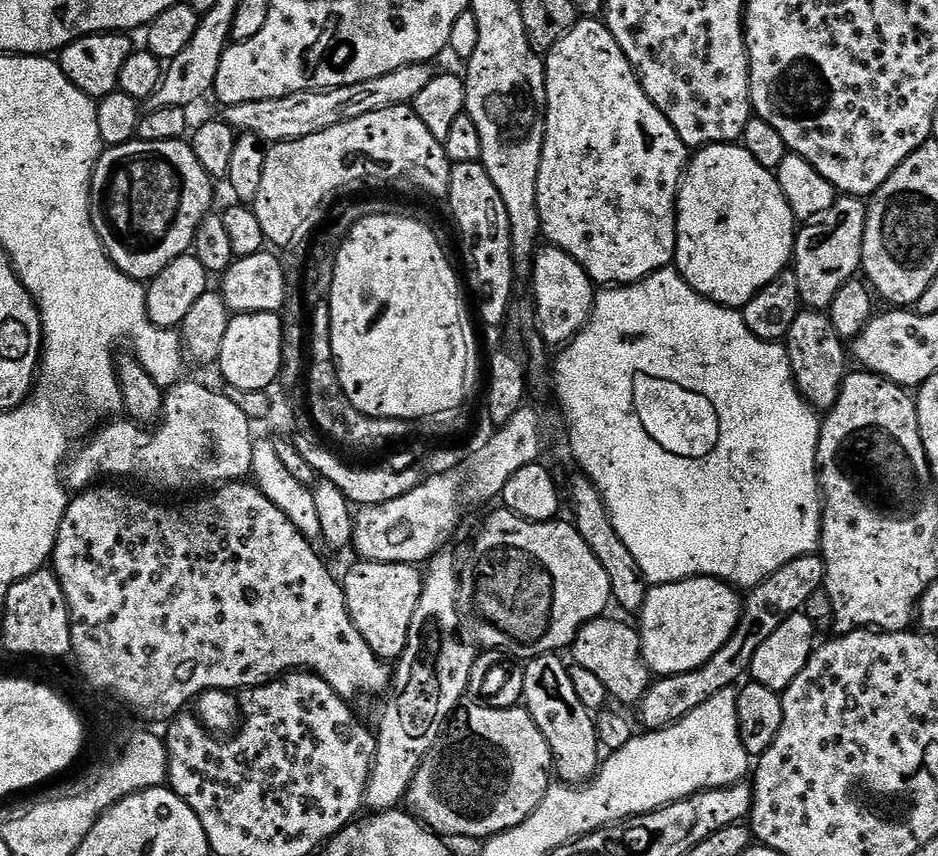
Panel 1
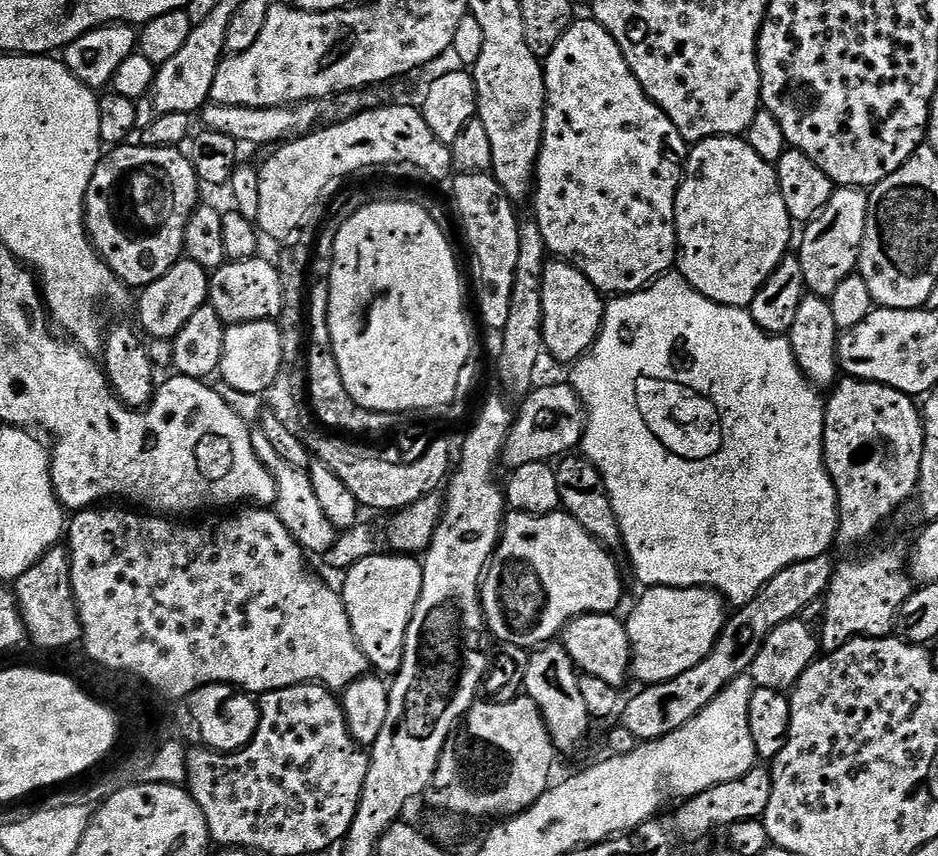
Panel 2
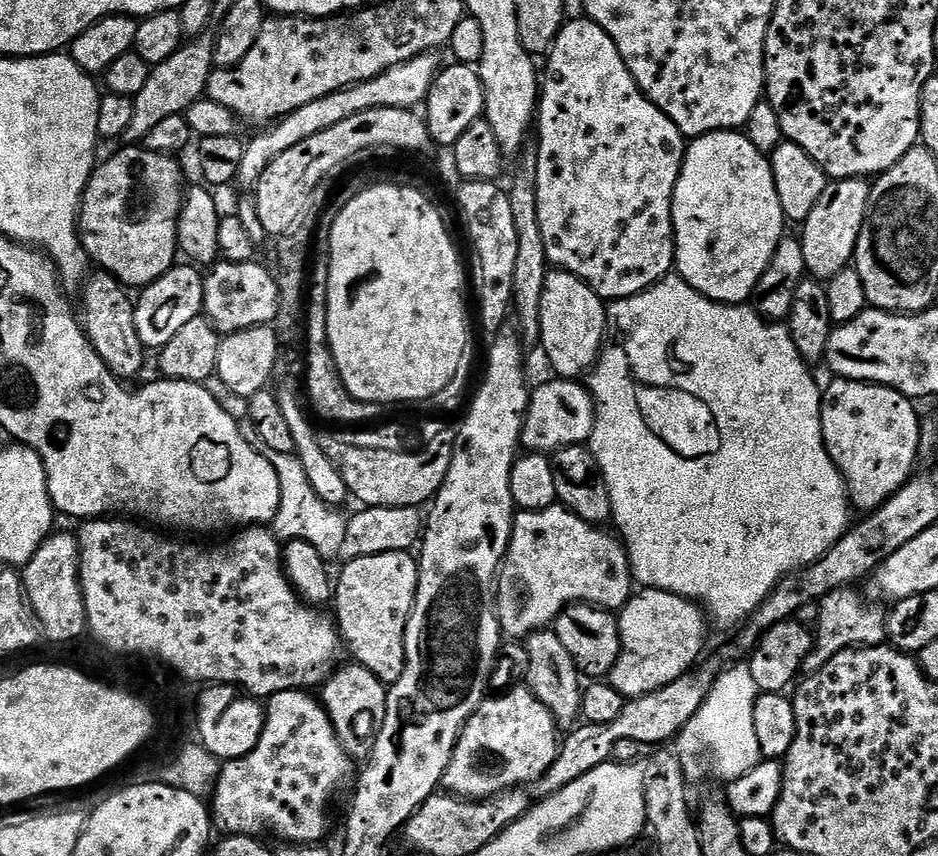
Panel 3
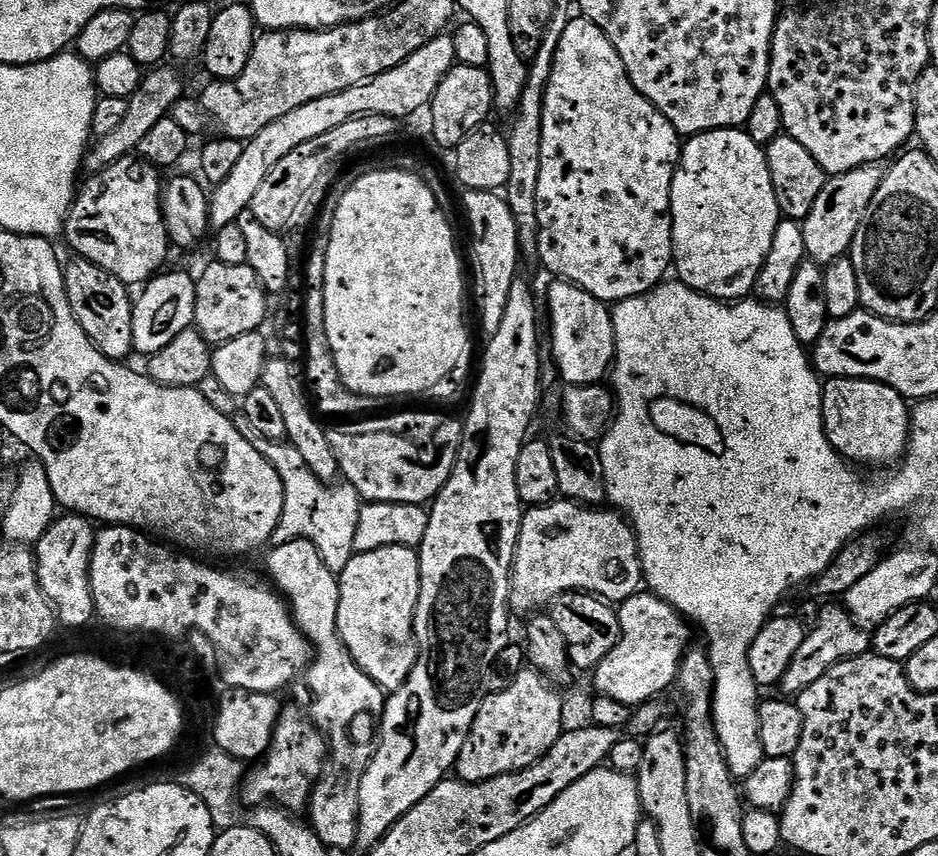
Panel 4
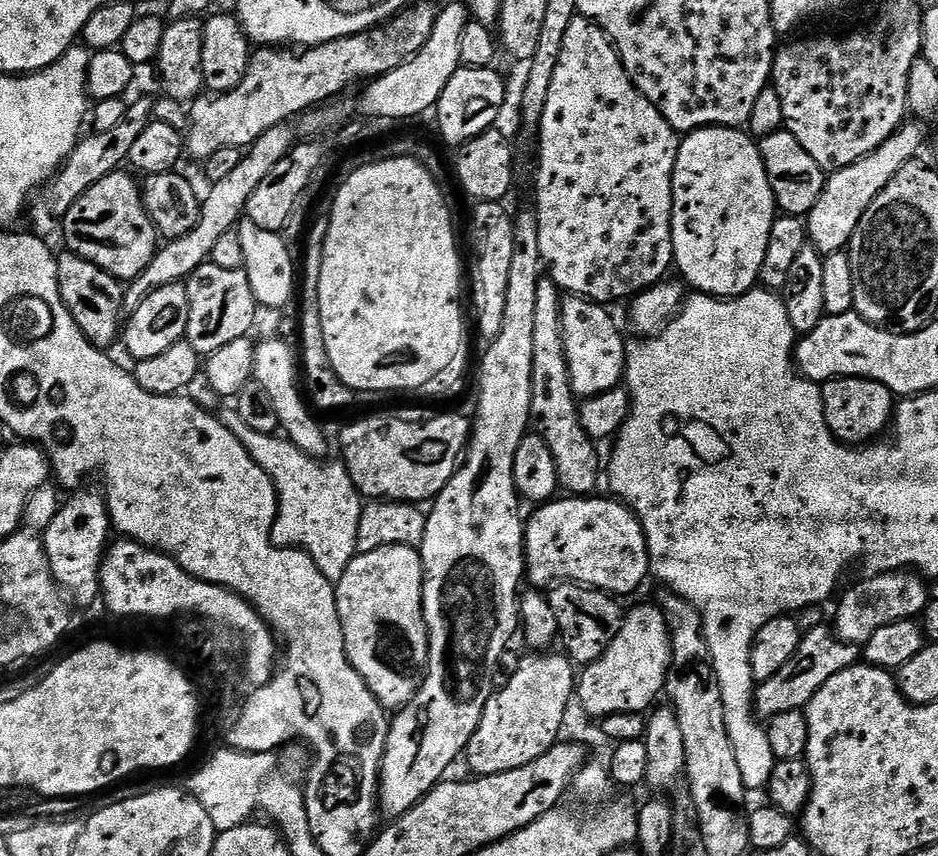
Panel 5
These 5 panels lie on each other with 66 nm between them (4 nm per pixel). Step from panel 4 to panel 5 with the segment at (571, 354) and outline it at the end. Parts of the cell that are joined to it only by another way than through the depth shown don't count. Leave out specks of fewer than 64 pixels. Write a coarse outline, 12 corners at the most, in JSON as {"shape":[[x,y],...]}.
{"shape":[[560,301],[577,398],[621,387],[626,339],[609,309]]}

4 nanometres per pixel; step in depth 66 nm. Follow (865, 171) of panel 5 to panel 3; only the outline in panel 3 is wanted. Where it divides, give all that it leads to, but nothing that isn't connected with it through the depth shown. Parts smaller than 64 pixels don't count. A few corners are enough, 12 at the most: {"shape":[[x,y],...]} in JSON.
{"shape":[[867,179],[832,180],[799,237],[807,275],[849,267]]}

